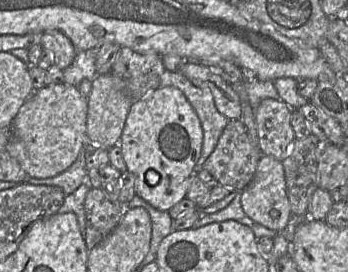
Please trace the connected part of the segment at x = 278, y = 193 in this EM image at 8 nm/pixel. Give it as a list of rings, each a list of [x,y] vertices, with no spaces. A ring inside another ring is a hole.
[[[269,155],[260,158],[252,181],[241,191],[241,205],[245,214],[253,221],[276,232],[283,232],[292,212],[281,161]]]

